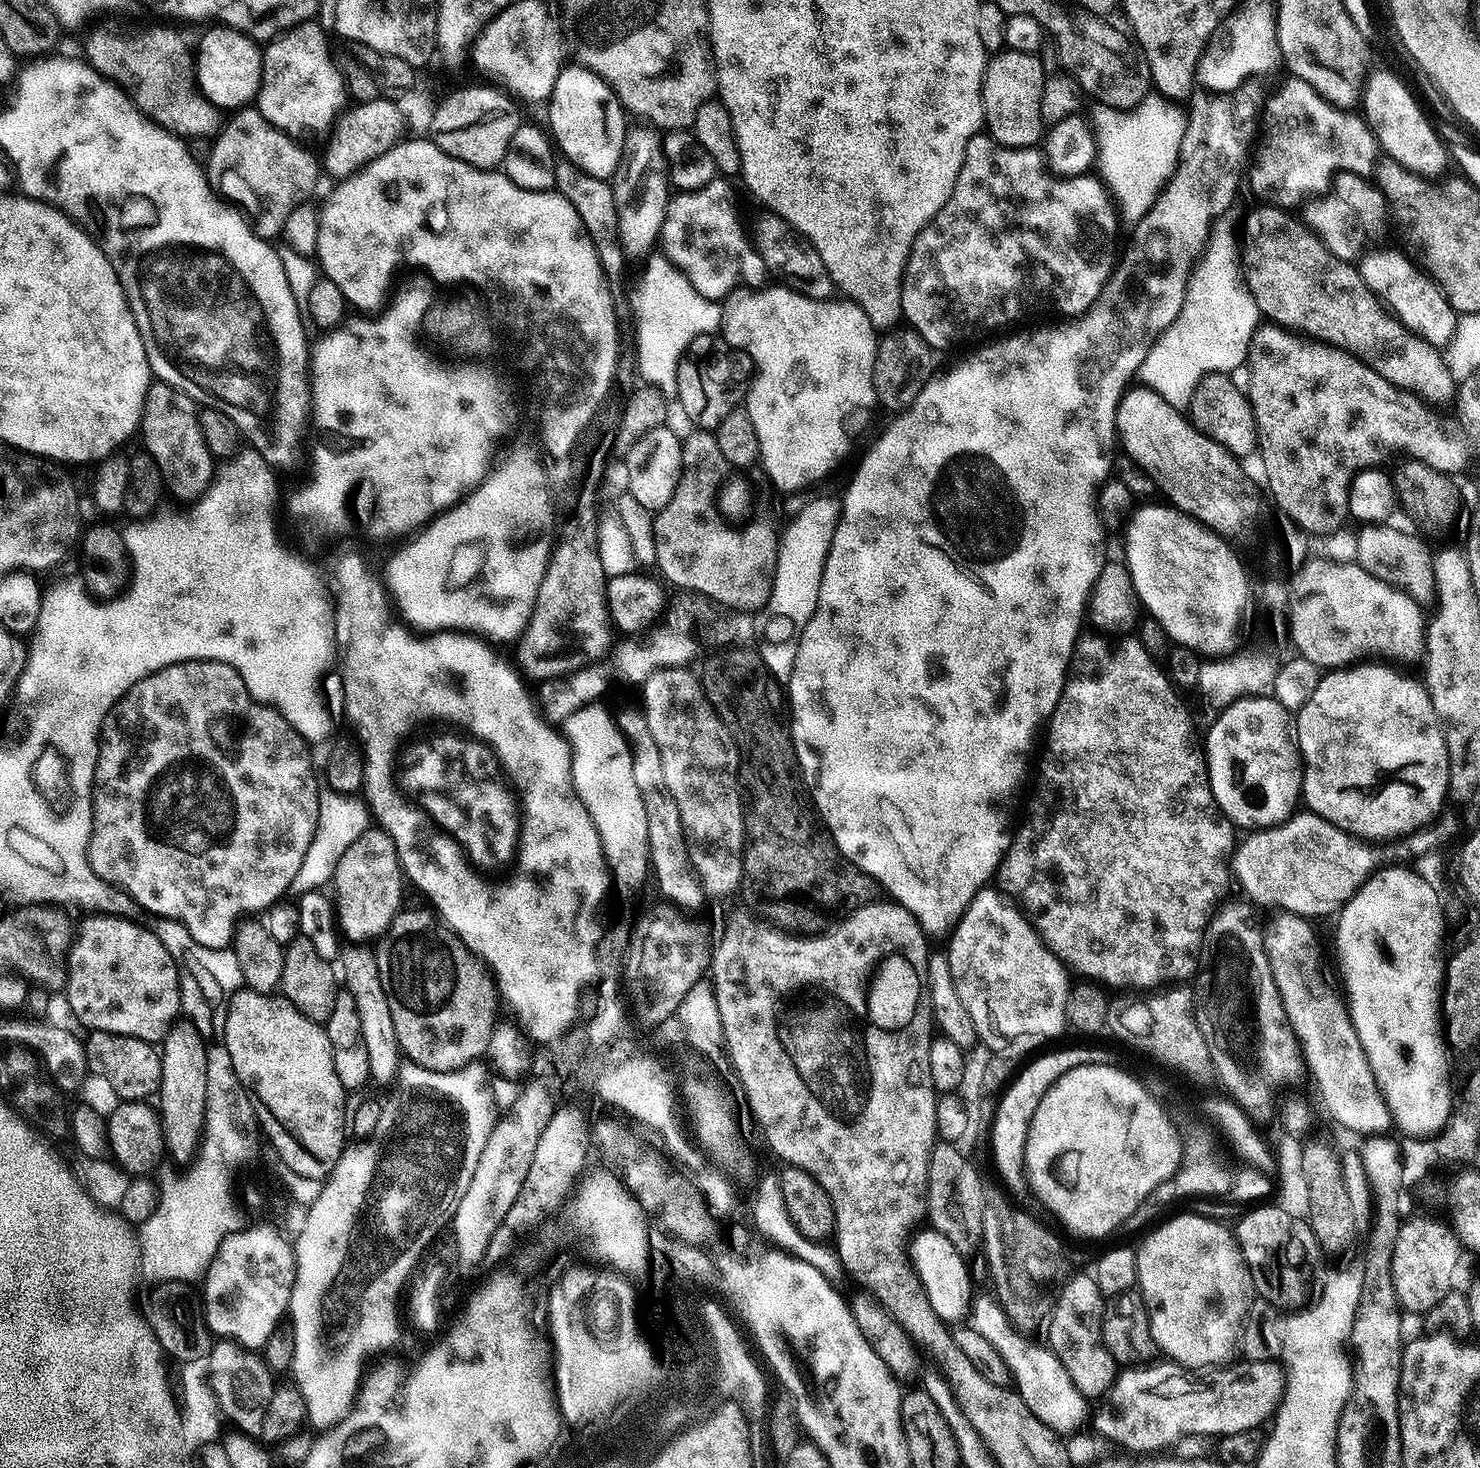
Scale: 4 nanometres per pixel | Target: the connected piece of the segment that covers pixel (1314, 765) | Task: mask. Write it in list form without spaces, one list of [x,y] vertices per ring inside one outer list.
[[[1357,662],[1351,666],[1325,671],[1314,689],[1314,694],[1310,695],[1309,701],[1294,716],[1294,735],[1296,745],[1300,747],[1300,758],[1304,770],[1302,800],[1307,811],[1322,817],[1324,820],[1329,820],[1343,832],[1349,832],[1351,836],[1358,836],[1369,842],[1388,842],[1393,838],[1407,836],[1409,832],[1416,832],[1425,824],[1431,824],[1445,807],[1444,799],[1449,799],[1450,796],[1448,747],[1444,741],[1444,729],[1440,722],[1440,716],[1434,710],[1434,702],[1428,689],[1417,677],[1415,680],[1414,677],[1407,676],[1406,673],[1399,672],[1398,669],[1391,668],[1386,663],[1388,662]]]

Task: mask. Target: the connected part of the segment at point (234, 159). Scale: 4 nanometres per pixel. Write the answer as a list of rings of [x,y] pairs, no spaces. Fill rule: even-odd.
[[[245,106],[239,110],[233,111],[232,116],[223,121],[220,125],[220,131],[216,133],[214,139],[211,141],[210,147],[207,149],[206,153],[206,171],[208,173],[208,182],[212,185],[213,189],[229,205],[235,206],[247,219],[250,221],[253,230],[257,232],[260,236],[265,238],[273,238],[272,236],[279,237],[283,233],[284,227],[286,226],[286,217],[293,212],[294,206],[305,203],[309,199],[308,196],[316,188],[316,168],[318,172],[318,160],[311,156],[306,149],[303,148],[303,143],[297,142],[293,137],[286,135],[282,130],[278,130],[273,126],[270,121],[265,118],[263,114],[260,113],[259,107],[256,106]]]

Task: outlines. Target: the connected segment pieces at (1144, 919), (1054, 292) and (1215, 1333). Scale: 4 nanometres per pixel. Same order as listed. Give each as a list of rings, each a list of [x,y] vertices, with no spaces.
[[[1084,634],[1084,635],[1081,635],[1081,637],[1080,637],[1080,639],[1079,639],[1079,640],[1077,640],[1077,641],[1076,641],[1076,648],[1075,648],[1075,649],[1074,649],[1074,651],[1072,651],[1072,662],[1071,662],[1071,664],[1069,664],[1069,666],[1068,666],[1068,674],[1069,674],[1069,677],[1068,677],[1068,679],[1067,679],[1067,680],[1065,680],[1065,681],[1064,681],[1064,689],[1063,689],[1063,690],[1062,690],[1062,694],[1061,694],[1061,695],[1060,695],[1060,697],[1059,697],[1059,698],[1058,698],[1058,706],[1057,706],[1057,707],[1056,707],[1056,709],[1055,709],[1055,710],[1053,710],[1053,712],[1052,712],[1052,714],[1051,714],[1051,716],[1049,716],[1049,717],[1048,717],[1048,719],[1047,719],[1047,721],[1046,721],[1046,732],[1047,732],[1047,728],[1048,728],[1048,745],[1046,745],[1046,746],[1045,746],[1045,748],[1044,748],[1044,757],[1042,757],[1042,758],[1041,758],[1041,760],[1040,760],[1040,777],[1038,777],[1038,778],[1037,778],[1037,780],[1036,780],[1036,789],[1034,789],[1034,790],[1033,790],[1033,792],[1032,792],[1032,801],[1030,801],[1030,802],[1029,802],[1029,804],[1028,804],[1028,813],[1026,813],[1026,814],[1025,814],[1025,816],[1024,816],[1024,821],[1022,821],[1022,822],[1021,822],[1021,824],[1020,824],[1020,821],[1019,821],[1019,824],[1018,824],[1018,827],[1017,827],[1017,828],[1016,828],[1016,829],[1015,829],[1015,832],[1014,832],[1014,835],[1013,835],[1013,837],[1012,837],[1012,845],[1010,845],[1010,847],[1009,847],[1009,848],[1008,848],[1008,853],[1007,853],[1007,854],[1006,854],[1006,855],[1004,855],[1004,860],[1003,860],[1003,861],[1002,861],[1002,863],[1000,863],[1000,871],[999,871],[999,873],[998,873],[998,881],[999,881],[999,880],[1000,880],[1000,884],[999,884],[999,883],[998,883],[998,888],[999,888],[999,891],[1001,891],[1001,892],[1003,892],[1003,893],[1004,893],[1004,895],[1005,895],[1005,896],[1007,896],[1007,897],[1009,897],[1009,898],[1011,898],[1011,899],[1012,899],[1012,900],[1013,900],[1013,901],[1015,901],[1015,903],[1016,903],[1016,904],[1017,904],[1017,905],[1019,905],[1019,907],[1020,907],[1020,908],[1021,908],[1021,909],[1023,909],[1023,911],[1024,911],[1024,912],[1025,912],[1025,913],[1026,913],[1026,915],[1027,915],[1027,917],[1028,917],[1028,919],[1029,919],[1029,920],[1031,920],[1031,921],[1032,921],[1032,926],[1033,926],[1033,928],[1035,928],[1035,930],[1036,930],[1036,933],[1038,933],[1038,935],[1039,935],[1039,936],[1040,936],[1040,938],[1041,938],[1041,940],[1043,940],[1043,942],[1044,942],[1044,945],[1046,945],[1046,947],[1048,947],[1048,948],[1049,948],[1049,950],[1051,950],[1051,952],[1053,952],[1053,953],[1054,953],[1054,955],[1055,955],[1055,956],[1056,956],[1056,957],[1058,957],[1058,958],[1059,958],[1059,959],[1060,959],[1060,961],[1061,961],[1061,962],[1063,962],[1063,964],[1065,964],[1065,965],[1066,965],[1066,966],[1067,966],[1067,967],[1068,967],[1068,968],[1069,968],[1069,969],[1071,969],[1071,971],[1072,971],[1072,972],[1073,972],[1073,973],[1075,973],[1075,975],[1076,975],[1076,972],[1077,972],[1077,974],[1078,974],[1078,975],[1080,975],[1080,976],[1077,976],[1077,977],[1080,977],[1080,978],[1087,978],[1087,979],[1088,979],[1088,980],[1089,980],[1089,981],[1092,981],[1092,982],[1095,982],[1095,983],[1097,983],[1097,984],[1099,984],[1099,985],[1101,985],[1101,986],[1107,986],[1107,987],[1108,987],[1108,988],[1109,988],[1109,989],[1112,989],[1112,988],[1134,988],[1134,987],[1138,987],[1138,988],[1144,988],[1144,989],[1140,989],[1140,990],[1150,990],[1150,989],[1153,989],[1153,988],[1154,988],[1154,987],[1155,987],[1155,986],[1158,986],[1158,985],[1161,985],[1161,984],[1158,984],[1158,983],[1160,983],[1160,982],[1161,982],[1161,981],[1162,981],[1162,980],[1168,980],[1168,981],[1164,981],[1164,982],[1180,982],[1180,981],[1183,981],[1183,980],[1180,980],[1180,979],[1182,979],[1182,978],[1183,978],[1183,976],[1188,976],[1188,975],[1189,975],[1189,976],[1188,976],[1188,977],[1191,977],[1191,976],[1192,976],[1192,975],[1193,975],[1193,973],[1195,973],[1195,972],[1196,972],[1196,971],[1197,971],[1197,968],[1198,968],[1198,957],[1199,957],[1199,955],[1200,955],[1200,946],[1201,946],[1201,944],[1203,944],[1203,943],[1204,943],[1204,931],[1205,931],[1205,930],[1206,930],[1206,926],[1207,926],[1207,925],[1208,925],[1208,919],[1210,919],[1210,917],[1211,917],[1211,916],[1212,916],[1212,913],[1213,913],[1213,912],[1215,912],[1215,911],[1216,911],[1216,909],[1217,909],[1217,907],[1218,907],[1218,905],[1219,905],[1219,904],[1220,904],[1220,903],[1221,903],[1221,901],[1223,901],[1223,900],[1224,900],[1224,899],[1225,899],[1225,896],[1224,896],[1224,891],[1226,891],[1226,890],[1227,890],[1227,888],[1228,888],[1228,880],[1229,880],[1229,884],[1230,884],[1230,861],[1231,861],[1231,859],[1232,859],[1232,854],[1233,854],[1233,851],[1234,851],[1234,849],[1235,849],[1235,847],[1236,847],[1236,845],[1237,845],[1237,843],[1238,843],[1238,832],[1237,832],[1237,829],[1236,829],[1236,828],[1235,828],[1235,827],[1234,827],[1234,825],[1233,825],[1233,823],[1232,823],[1232,821],[1231,821],[1231,820],[1229,820],[1229,819],[1228,819],[1228,817],[1227,817],[1227,816],[1225,816],[1225,814],[1224,814],[1224,812],[1223,812],[1223,810],[1221,810],[1221,808],[1220,808],[1220,807],[1219,807],[1219,806],[1217,806],[1217,804],[1216,804],[1216,799],[1215,799],[1215,798],[1214,798],[1214,794],[1213,794],[1213,793],[1212,793],[1212,787],[1211,787],[1211,786],[1210,786],[1210,782],[1209,782],[1209,781],[1208,781],[1208,764],[1207,764],[1207,763],[1206,763],[1206,762],[1205,762],[1205,760],[1204,760],[1204,750],[1203,750],[1203,747],[1201,747],[1201,745],[1200,745],[1200,744],[1199,744],[1199,743],[1198,743],[1198,736],[1197,736],[1197,740],[1196,740],[1196,732],[1195,732],[1195,730],[1194,730],[1194,729],[1192,729],[1192,716],[1191,716],[1191,714],[1190,714],[1190,713],[1188,713],[1188,708],[1187,708],[1187,706],[1186,706],[1186,705],[1184,705],[1184,704],[1183,704],[1183,702],[1182,702],[1182,701],[1180,701],[1180,697],[1182,697],[1182,696],[1181,696],[1181,693],[1180,693],[1180,692],[1179,692],[1179,691],[1178,691],[1178,689],[1177,689],[1177,687],[1176,687],[1176,685],[1175,685],[1175,684],[1173,684],[1173,683],[1172,683],[1172,682],[1171,682],[1171,680],[1170,680],[1170,679],[1169,679],[1169,674],[1168,674],[1168,672],[1167,672],[1167,671],[1165,671],[1165,669],[1164,669],[1164,668],[1163,668],[1163,667],[1162,667],[1162,664],[1161,664],[1161,661],[1160,661],[1160,664],[1159,664],[1159,662],[1158,662],[1158,661],[1156,661],[1156,660],[1159,660],[1159,659],[1157,659],[1157,657],[1156,657],[1156,656],[1155,656],[1155,655],[1153,655],[1153,653],[1150,653],[1150,652],[1148,652],[1148,651],[1147,651],[1147,650],[1146,650],[1146,646],[1142,646],[1142,642],[1141,642],[1141,641],[1140,641],[1140,639],[1139,639],[1139,638],[1132,638],[1132,640],[1124,640],[1124,639],[1128,639],[1128,638],[1109,638],[1109,637],[1108,637],[1108,636],[1107,636],[1107,635],[1104,635],[1104,634],[1091,634],[1091,635],[1092,635],[1092,636],[1088,636],[1088,634]]]
[[[987,134],[970,138],[962,170],[958,170],[958,182],[954,186],[954,194],[946,198],[946,206],[942,206],[942,210],[938,210],[938,214],[934,214],[932,221],[920,231],[908,256],[908,265],[904,267],[904,285],[900,288],[900,301],[904,311],[903,319],[912,323],[909,324],[911,331],[917,332],[933,350],[941,350],[940,348],[952,348],[963,340],[972,340],[979,332],[992,332],[995,328],[1004,328],[1007,324],[1014,323],[1019,316],[1024,316],[1027,312],[1036,312],[1039,308],[1061,312],[1061,317],[1064,318],[1077,318],[1087,312],[1111,278],[1114,267],[1114,256],[1112,260],[1112,248],[1108,245],[1107,238],[1092,225],[1092,215],[1099,208],[1107,206],[1110,192],[1095,175],[1093,176],[1092,174],[1057,175],[1049,167],[1048,157],[1039,147],[1007,148]]]
[[[1176,1216],[1156,1228],[1136,1248],[1136,1282],[1148,1308],[1150,1330],[1161,1353],[1189,1370],[1208,1370],[1233,1359],[1254,1289],[1235,1235],[1224,1224],[1204,1216]]]

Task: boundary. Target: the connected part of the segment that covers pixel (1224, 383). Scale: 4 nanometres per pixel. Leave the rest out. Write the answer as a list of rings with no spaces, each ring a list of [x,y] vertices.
[[[1207,372],[1194,386],[1194,394],[1190,398],[1186,415],[1193,426],[1202,434],[1206,434],[1214,442],[1218,442],[1237,458],[1245,458],[1257,451],[1256,419],[1252,413],[1252,404],[1248,401],[1245,389],[1232,381],[1227,372]]]

